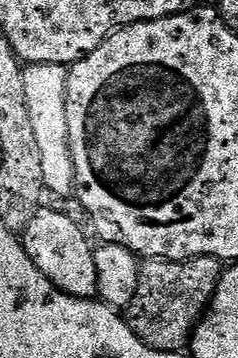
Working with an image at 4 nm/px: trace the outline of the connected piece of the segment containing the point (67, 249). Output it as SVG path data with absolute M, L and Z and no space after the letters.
M43 208L28 223L20 240L36 267L58 290L69 297L93 298L98 292L98 276L94 263L94 249L82 229L66 213Z

